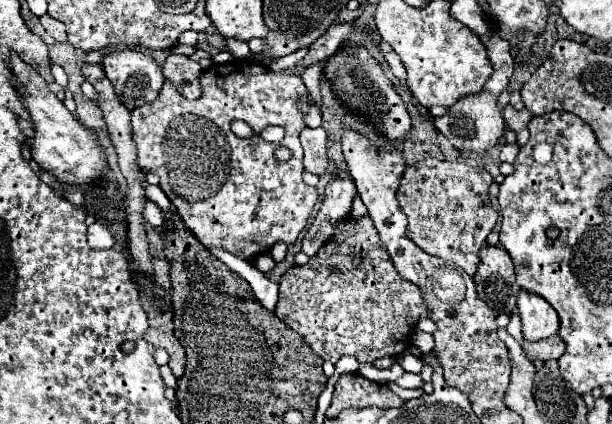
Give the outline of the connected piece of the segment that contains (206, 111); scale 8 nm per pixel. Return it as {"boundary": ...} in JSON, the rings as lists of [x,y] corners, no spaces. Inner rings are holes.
{"boundary":[[[233,59],[225,65],[213,65],[211,69],[203,71],[199,81],[203,93],[197,101],[179,97],[179,91],[165,81],[159,97],[151,105],[141,105],[131,113],[141,169],[161,177],[159,187],[171,199],[185,227],[205,247],[221,247],[245,261],[251,261],[259,253],[271,251],[271,247],[279,241],[285,245],[295,243],[317,201],[315,187],[305,185],[301,179],[303,149],[299,143],[299,131],[305,127],[303,113],[297,107],[297,95],[305,95],[301,77],[273,73],[249,59]],[[233,119],[243,119],[249,123],[255,135],[251,139],[235,137],[229,127]],[[269,125],[285,127],[285,137],[281,143],[267,143],[261,139],[259,133]],[[279,145],[285,145],[293,151],[293,157],[285,163],[277,161],[273,155]]]}

